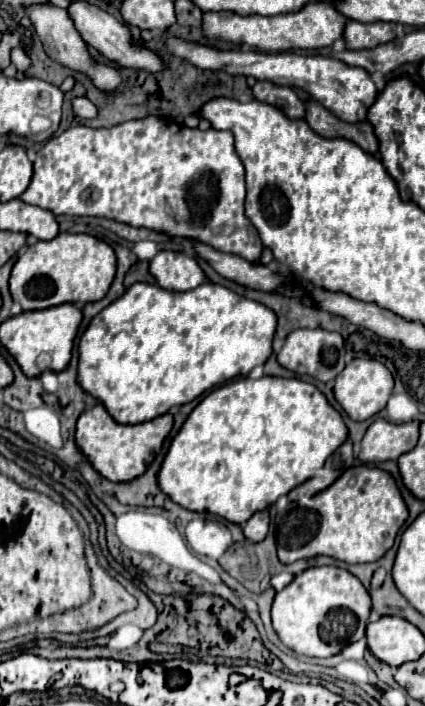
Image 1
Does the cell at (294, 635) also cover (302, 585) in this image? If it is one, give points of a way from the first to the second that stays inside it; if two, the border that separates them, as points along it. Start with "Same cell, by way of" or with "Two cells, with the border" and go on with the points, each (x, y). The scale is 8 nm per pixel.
Same cell, by way of (306, 611)

